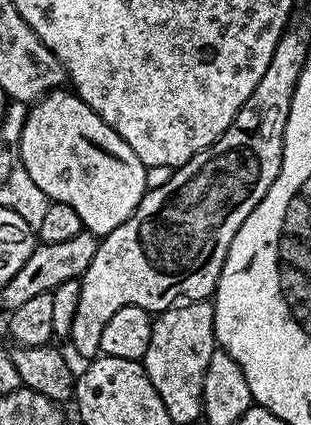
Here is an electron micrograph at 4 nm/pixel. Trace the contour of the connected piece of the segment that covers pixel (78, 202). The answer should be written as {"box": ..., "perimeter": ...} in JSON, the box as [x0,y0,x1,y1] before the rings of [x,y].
{"box":[19,90,148,238],"perimeter":[[[53,90],[29,107],[22,138],[19,139],[20,157],[26,172],[49,201],[70,206],[82,219],[87,231],[103,238],[132,216],[132,211],[148,191],[147,168],[138,154],[134,154],[123,138],[110,125],[102,122],[100,115],[90,110],[90,106],[86,106],[75,91],[64,91]]]}

